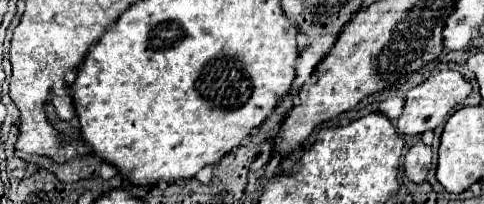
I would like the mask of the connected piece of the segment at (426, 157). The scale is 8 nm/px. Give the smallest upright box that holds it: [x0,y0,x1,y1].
[404,141,432,183]

